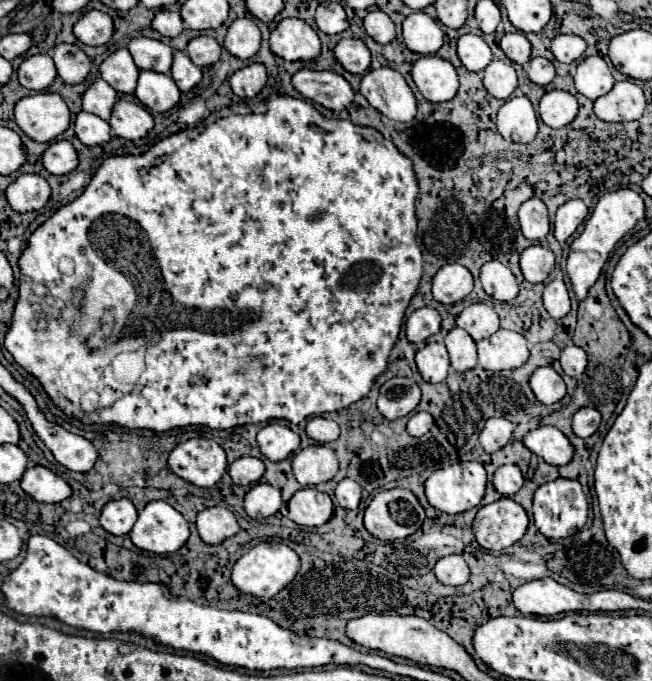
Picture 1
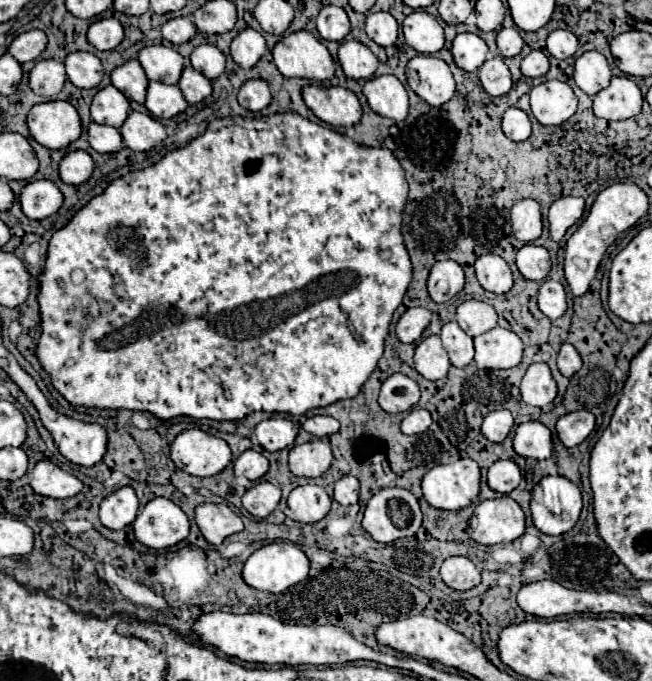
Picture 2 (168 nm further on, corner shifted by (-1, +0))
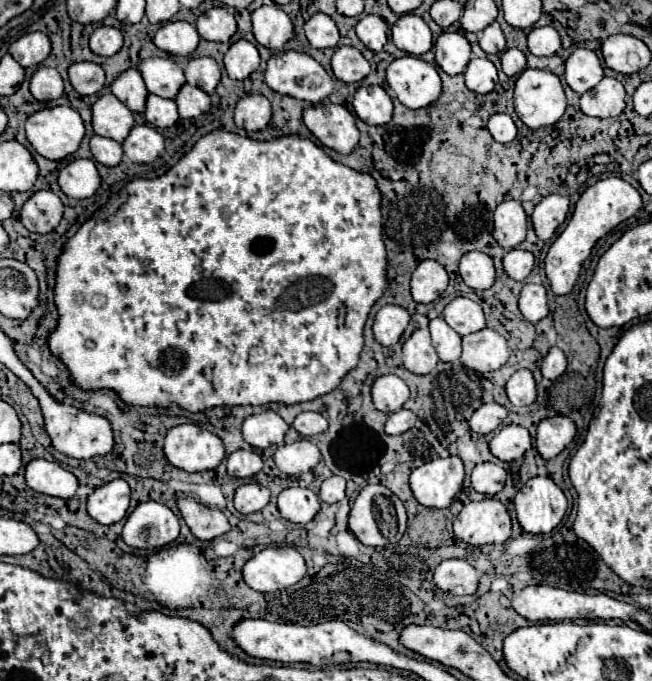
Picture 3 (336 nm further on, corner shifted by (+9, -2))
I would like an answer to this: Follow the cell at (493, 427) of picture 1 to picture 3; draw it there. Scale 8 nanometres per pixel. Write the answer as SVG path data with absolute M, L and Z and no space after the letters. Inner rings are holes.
M488 403L488 405L482 405L480 409L476 409L468 423L470 423L472 431L476 431L480 435L490 435L502 425L506 415L508 415L508 411L502 405Z

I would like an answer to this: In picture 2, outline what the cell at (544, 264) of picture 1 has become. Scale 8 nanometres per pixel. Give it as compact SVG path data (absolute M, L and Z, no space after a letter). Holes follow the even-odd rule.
M526 243L516 253L516 265L518 265L518 271L524 275L524 279L542 281L550 271L550 255L544 247Z

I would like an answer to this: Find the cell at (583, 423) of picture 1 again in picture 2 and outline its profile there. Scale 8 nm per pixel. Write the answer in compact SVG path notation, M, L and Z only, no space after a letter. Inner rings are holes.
M586 409L572 411L556 421L556 433L564 447L580 445L594 429L594 415Z

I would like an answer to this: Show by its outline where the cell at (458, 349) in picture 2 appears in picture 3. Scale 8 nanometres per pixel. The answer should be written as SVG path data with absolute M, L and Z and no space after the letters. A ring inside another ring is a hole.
M436 317L430 321L430 335L436 347L436 353L442 361L446 363L460 361L460 353L462 353L460 335L452 331L452 327L448 327L448 323L442 317Z

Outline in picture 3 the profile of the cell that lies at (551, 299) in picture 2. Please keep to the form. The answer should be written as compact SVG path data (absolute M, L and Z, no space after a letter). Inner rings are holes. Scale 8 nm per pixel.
M526 283L520 299L518 299L518 307L522 311L522 315L530 321L530 323L538 323L540 319L544 319L548 315L548 293L544 285L538 283Z

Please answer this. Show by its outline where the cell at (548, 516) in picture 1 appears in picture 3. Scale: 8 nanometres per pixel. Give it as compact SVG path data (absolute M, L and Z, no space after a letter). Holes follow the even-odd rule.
M532 477L514 499L518 523L528 533L550 533L566 515L568 499L550 477Z

